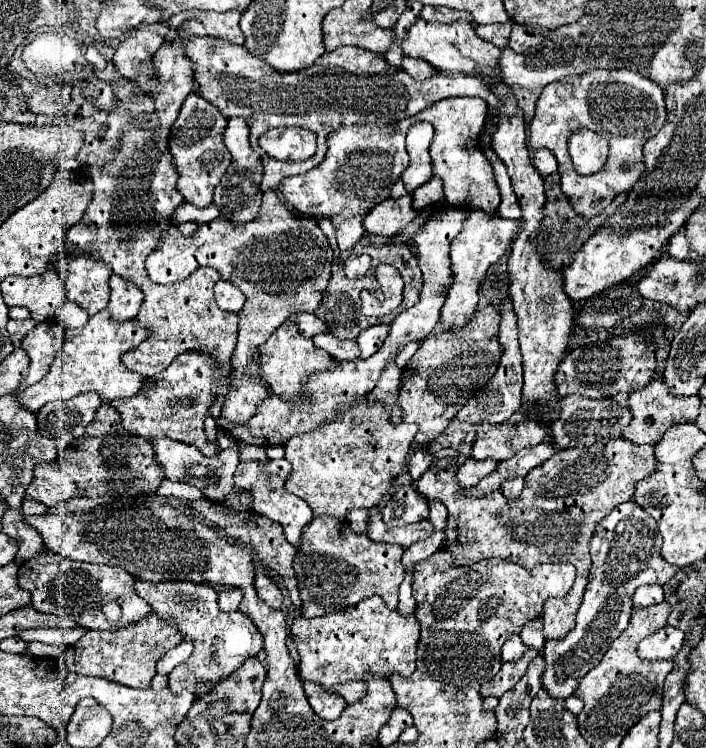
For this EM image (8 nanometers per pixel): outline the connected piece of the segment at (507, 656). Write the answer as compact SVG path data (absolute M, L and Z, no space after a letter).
M509 637L509 641L503 645L503 661L517 661L523 653L527 651L527 647L521 643L519 637Z

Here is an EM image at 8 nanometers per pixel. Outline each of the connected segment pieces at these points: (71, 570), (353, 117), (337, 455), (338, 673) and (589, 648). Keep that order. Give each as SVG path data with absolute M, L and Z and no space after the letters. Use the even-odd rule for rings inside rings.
M45 551L41 553L41 557L25 561L19 567L19 585L21 589L31 593L31 605L37 611L51 613L57 617L69 617L83 629L99 629L99 631L123 629L143 621L151 613L149 605L133 589L133 575L125 573L125 569L71 561L53 551ZM109 601L117 601L119 607L125 607L121 623L117 625L115 623L111 625L109 621L103 619L101 607L107 605Z
M191 37L187 41L187 53L195 65L199 95L213 103L225 119L243 117L251 129L251 147L257 145L257 137L261 133L273 127L303 127L319 135L317 153L305 163L281 163L267 157L267 161L263 161L263 191L275 191L283 177L303 175L317 167L327 153L327 135L337 131L341 125L397 123L441 99L461 95L485 99L489 103L489 111L493 113L499 107L497 95L493 95L493 91L481 83L479 77L449 77L447 73L437 73L425 81L415 81L405 71L389 67L381 55L359 47L339 47L331 53L323 53L323 57L311 67L293 73L281 73L267 61L253 57L245 47L217 37Z
M369 399L355 401L351 409L339 415L337 421L321 425L321 429L315 429L313 433L303 433L289 439L289 443L285 445L285 459L293 465L293 473L289 475L285 489L307 501L313 511L313 517L329 515L345 519L347 513L353 509L371 509L381 503L381 499L389 493L389 487L393 485L395 477L403 471L415 433L417 425L409 425L405 421L397 425L391 423L389 413L381 403L369 403Z
M377 595L333 615L323 615L315 619L299 617L291 625L291 635L299 651L299 677L303 681L315 681L319 685L331 687L331 685L341 685L347 681L363 681L365 675L391 677L393 673L397 673L397 675L409 677L415 671L415 649L419 641L417 619L415 615L401 617L395 609L389 609L385 601Z
M627 501L617 505L603 521L597 523L595 533L591 537L591 577L585 589L583 603L577 611L575 629L571 629L563 639L545 641L543 659L545 671L541 675L543 689L553 699L567 699L579 685L579 679L591 671L605 655L615 637L619 637L629 623L631 599L637 587L659 583L665 585L677 571L677 565L669 565L661 557L661 533L657 531L657 523L651 515L647 515L635 501ZM615 561L625 561L615 569ZM639 561L639 567L633 567ZM559 667L559 669L557 669Z

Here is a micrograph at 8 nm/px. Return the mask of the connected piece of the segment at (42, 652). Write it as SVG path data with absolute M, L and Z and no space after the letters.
M29 643L29 653L33 657L61 657L63 649L57 645L45 645L45 643Z

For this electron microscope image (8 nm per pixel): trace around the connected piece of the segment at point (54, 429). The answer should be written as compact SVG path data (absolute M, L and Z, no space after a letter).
M95 391L77 395L69 401L49 403L37 413L39 433L49 439L61 439L65 443L71 443L85 433L101 403L103 401Z

